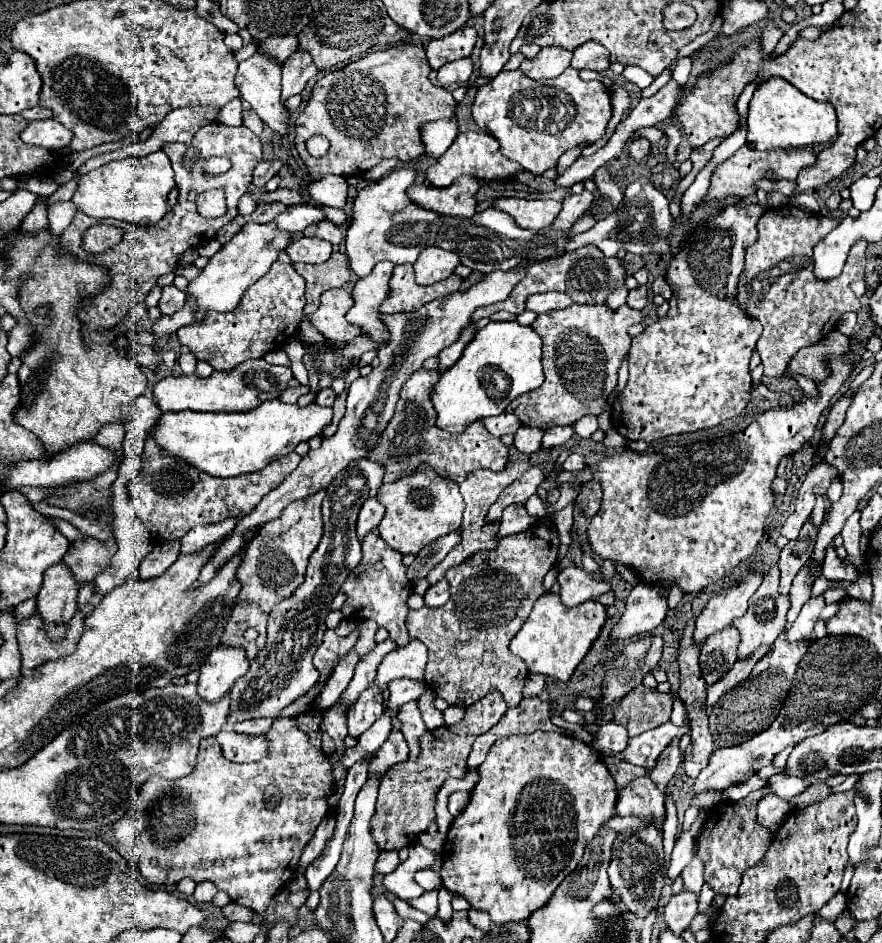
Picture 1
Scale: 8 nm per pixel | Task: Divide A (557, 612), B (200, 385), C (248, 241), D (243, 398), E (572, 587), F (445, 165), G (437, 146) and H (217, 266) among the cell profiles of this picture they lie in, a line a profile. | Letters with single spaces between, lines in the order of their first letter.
A
B D
C H
E
F
G

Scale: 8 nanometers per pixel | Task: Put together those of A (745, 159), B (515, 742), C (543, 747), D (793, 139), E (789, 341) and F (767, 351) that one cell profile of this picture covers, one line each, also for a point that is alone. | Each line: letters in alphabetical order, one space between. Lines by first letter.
A
B C
D
E F

